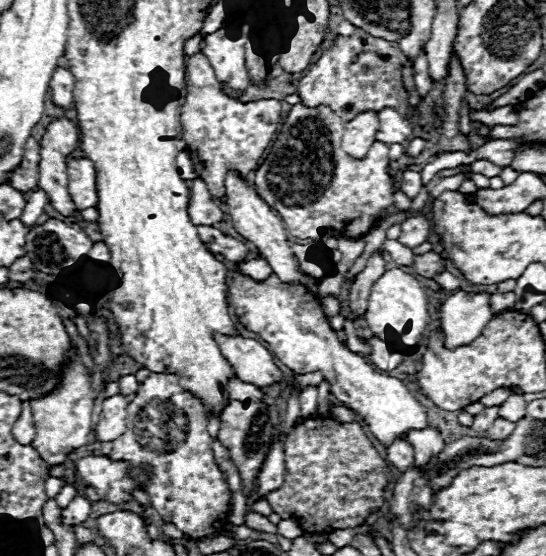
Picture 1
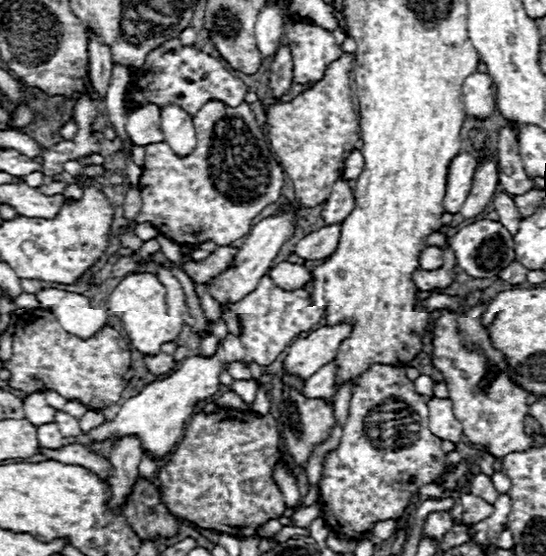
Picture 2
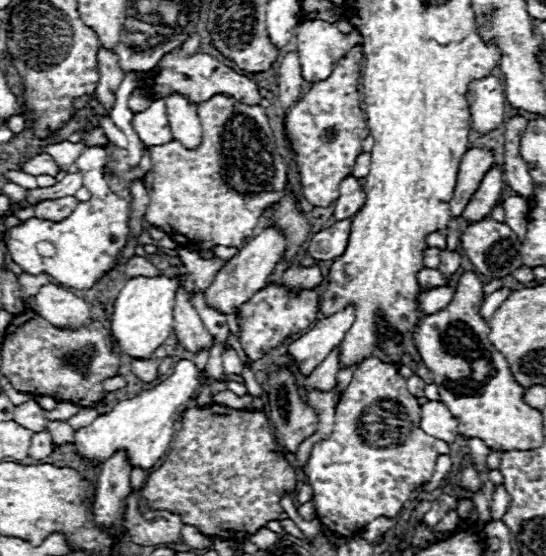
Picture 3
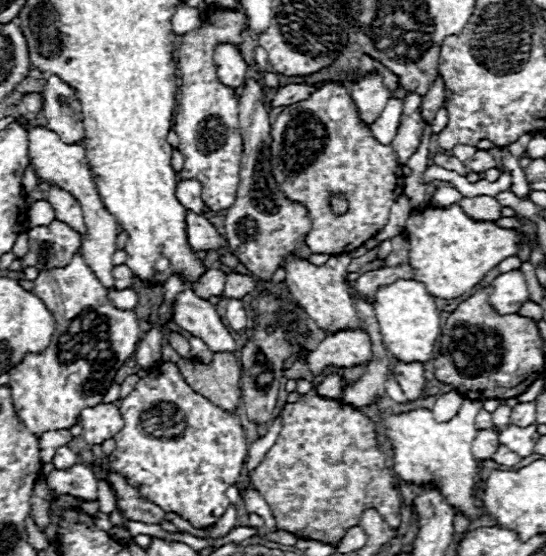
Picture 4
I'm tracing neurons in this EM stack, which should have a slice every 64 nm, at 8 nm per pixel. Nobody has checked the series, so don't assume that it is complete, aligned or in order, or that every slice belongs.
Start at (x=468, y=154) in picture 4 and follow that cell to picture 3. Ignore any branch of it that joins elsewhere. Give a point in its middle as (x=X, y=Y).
(x=87, y=245)

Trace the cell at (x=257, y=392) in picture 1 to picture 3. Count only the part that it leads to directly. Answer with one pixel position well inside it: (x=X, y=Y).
(x=324, y=377)

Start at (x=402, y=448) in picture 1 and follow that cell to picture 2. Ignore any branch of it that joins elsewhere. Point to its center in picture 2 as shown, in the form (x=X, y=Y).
(x=148, y=466)

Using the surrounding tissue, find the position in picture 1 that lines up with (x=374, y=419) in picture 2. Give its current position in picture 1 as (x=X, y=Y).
(x=178, y=420)

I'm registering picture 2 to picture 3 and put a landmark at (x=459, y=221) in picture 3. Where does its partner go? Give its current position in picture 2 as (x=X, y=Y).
(x=452, y=222)

